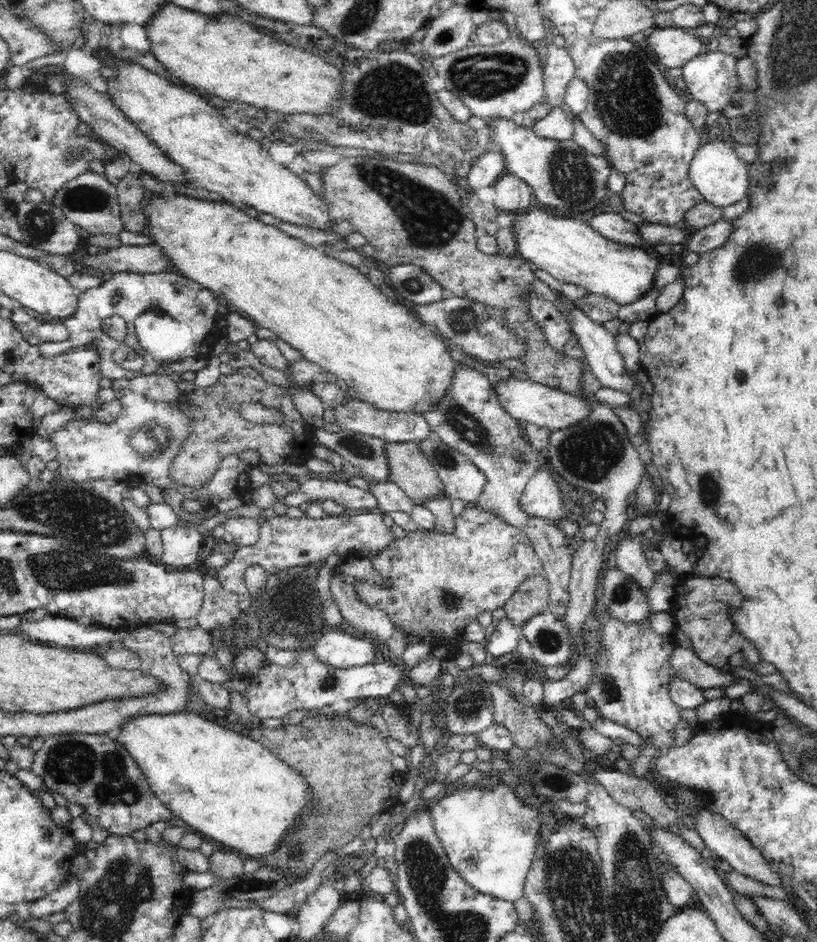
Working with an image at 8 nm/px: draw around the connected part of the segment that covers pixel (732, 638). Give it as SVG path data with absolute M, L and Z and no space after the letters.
M684 576L675 586L675 604L672 613L677 628L690 638L696 656L714 667L725 668L732 654L742 651L746 639L736 632L730 621L730 612L741 606L743 596L733 582L718 577Z

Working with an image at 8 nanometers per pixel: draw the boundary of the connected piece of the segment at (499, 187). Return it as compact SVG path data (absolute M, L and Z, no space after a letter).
M508 171L494 185L496 193L494 206L497 210L506 212L518 209L519 211L534 204L532 202L532 189L524 180Z

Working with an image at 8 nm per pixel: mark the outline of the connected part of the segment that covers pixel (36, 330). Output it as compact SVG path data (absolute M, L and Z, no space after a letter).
M16 305L11 311L11 320L17 330L20 330L22 337L36 347L40 347L43 343L64 343L70 339L70 334L64 325L32 317L22 309L22 306Z

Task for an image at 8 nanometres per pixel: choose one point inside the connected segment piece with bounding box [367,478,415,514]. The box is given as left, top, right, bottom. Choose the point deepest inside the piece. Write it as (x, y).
(390, 497)

